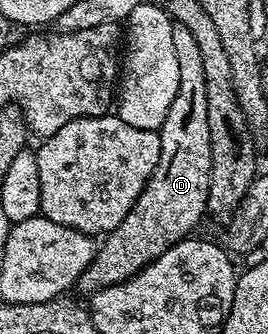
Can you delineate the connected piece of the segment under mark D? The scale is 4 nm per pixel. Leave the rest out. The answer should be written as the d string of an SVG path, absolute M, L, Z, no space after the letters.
M173 23L174 55L178 58L178 92L170 102L170 114L158 129L160 153L158 166L146 182L138 202L130 206L130 214L118 222L114 231L99 241L96 256L80 275L79 290L95 294L101 288L121 284L154 262L170 246L189 239L208 212L210 190L210 122L206 122L206 78L202 71L202 54L194 34L186 26Z

